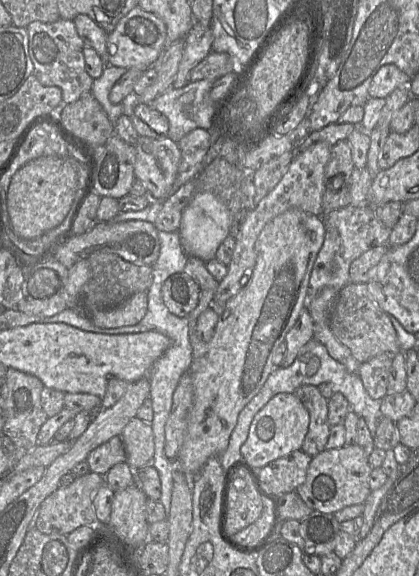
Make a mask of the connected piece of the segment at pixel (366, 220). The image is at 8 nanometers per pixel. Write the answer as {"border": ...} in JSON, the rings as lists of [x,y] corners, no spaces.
{"border":[[[345,206],[322,215],[325,226],[325,239],[318,252],[311,271],[307,289],[307,308],[309,299],[313,299],[325,287],[342,289],[349,282],[351,263],[366,251],[388,243],[392,229],[385,227],[377,218],[374,207]]]}

